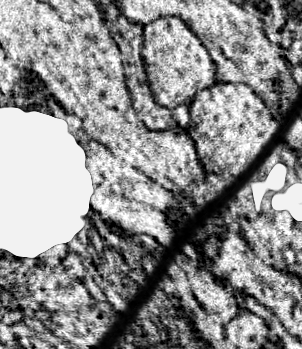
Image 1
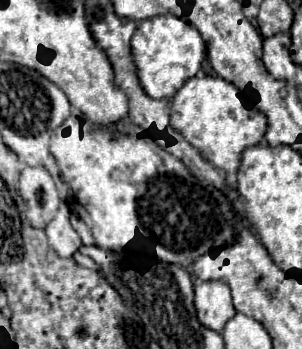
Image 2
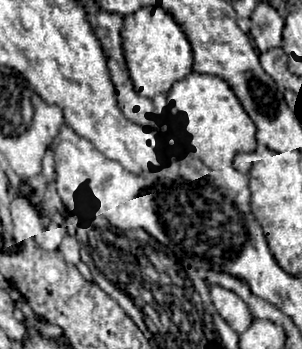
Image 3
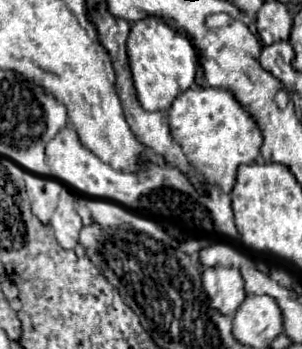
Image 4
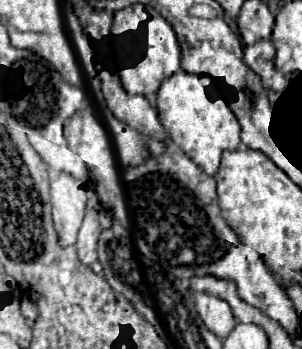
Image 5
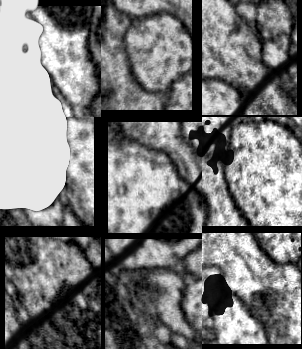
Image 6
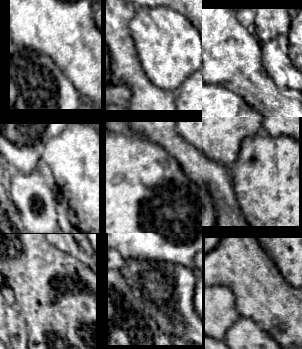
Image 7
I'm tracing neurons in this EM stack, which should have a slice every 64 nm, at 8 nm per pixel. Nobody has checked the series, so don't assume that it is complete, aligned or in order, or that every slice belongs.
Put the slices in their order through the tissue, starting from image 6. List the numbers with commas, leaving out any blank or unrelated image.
6, 7, 2, 4, 5, 3, 1

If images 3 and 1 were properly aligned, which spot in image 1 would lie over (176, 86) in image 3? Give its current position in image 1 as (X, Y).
(198, 97)

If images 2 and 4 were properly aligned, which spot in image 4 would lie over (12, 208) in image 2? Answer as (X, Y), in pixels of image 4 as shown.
(15, 198)

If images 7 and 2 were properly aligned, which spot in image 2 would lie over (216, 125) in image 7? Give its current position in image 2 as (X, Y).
(216, 136)

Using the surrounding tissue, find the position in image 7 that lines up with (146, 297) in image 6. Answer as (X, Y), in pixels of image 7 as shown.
(157, 294)

